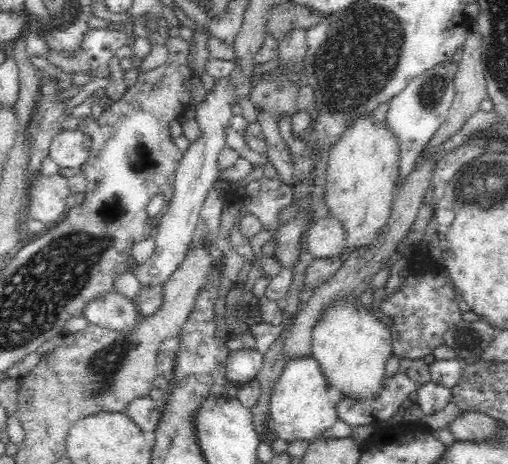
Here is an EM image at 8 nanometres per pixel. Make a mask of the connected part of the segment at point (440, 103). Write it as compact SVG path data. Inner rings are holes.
M440 61L430 69L426 69L424 73L410 79L406 83L406 87L390 100L390 108L386 112L385 121L400 144L398 177L396 177L396 185L394 185L394 194L399 191L408 174L414 169L414 161L416 161L418 153L423 151L438 127L446 119L455 96L456 72L457 65Z

